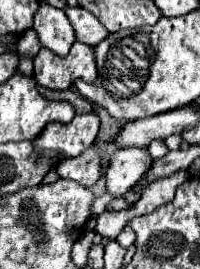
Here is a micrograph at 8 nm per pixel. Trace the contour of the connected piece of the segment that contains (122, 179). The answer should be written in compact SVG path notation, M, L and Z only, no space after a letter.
M123 148L117 150L109 158L109 166L105 168L107 178L107 192L113 198L125 196L129 188L135 186L135 182L149 170L151 156L147 148Z

